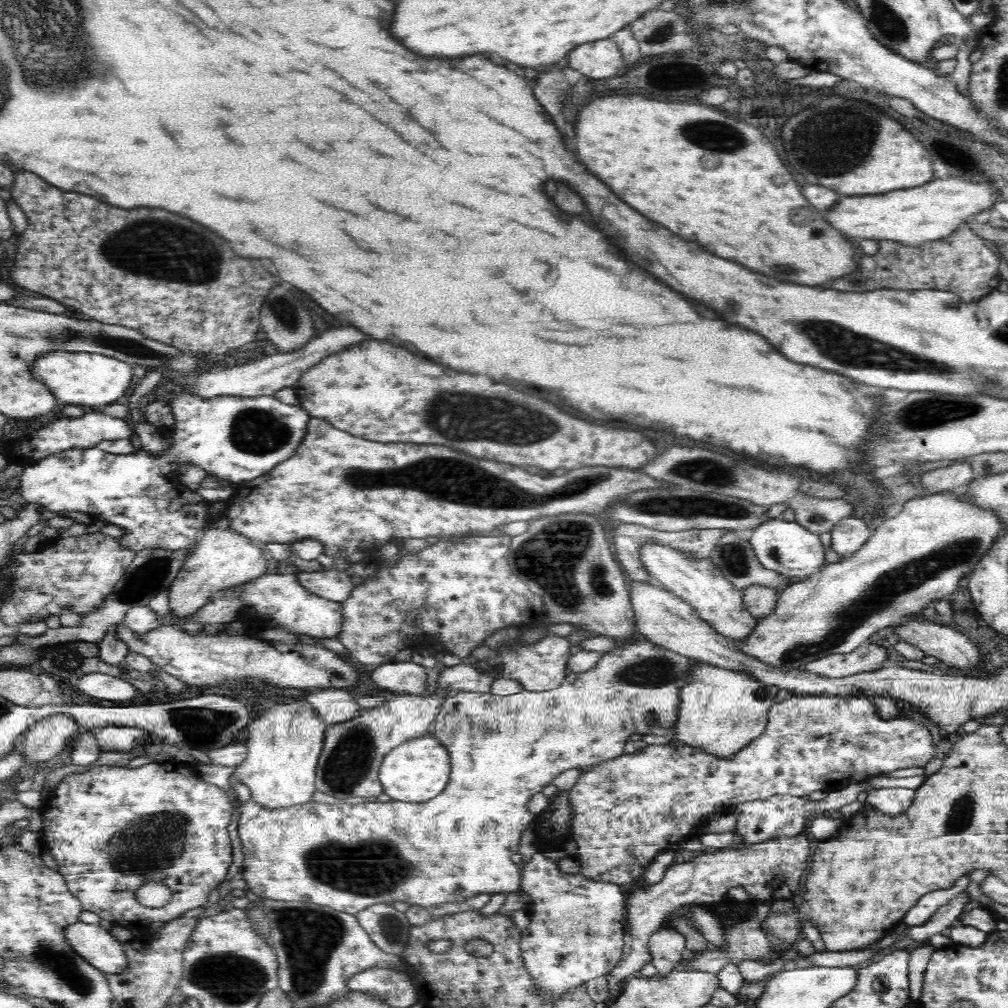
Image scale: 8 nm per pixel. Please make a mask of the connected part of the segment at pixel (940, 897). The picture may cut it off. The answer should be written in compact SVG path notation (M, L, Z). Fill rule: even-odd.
M968 874L961 876L954 884L956 885L952 886L952 888L924 894L924 896L906 912L901 922L906 923L908 926L922 926L922 924L926 924L941 906L944 906L944 904L954 899L962 887L970 884L970 877L968 877Z

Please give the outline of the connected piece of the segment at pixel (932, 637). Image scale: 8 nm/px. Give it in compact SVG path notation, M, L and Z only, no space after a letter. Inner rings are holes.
M908 618L897 625L894 634L923 650L926 655L965 669L966 674L974 674L974 669L982 665L980 651L974 643L948 626L939 623L920 622Z

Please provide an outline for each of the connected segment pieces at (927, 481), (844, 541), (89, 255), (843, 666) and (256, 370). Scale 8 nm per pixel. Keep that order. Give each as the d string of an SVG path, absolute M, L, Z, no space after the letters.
M956 459L954 464L926 470L921 474L921 484L930 494L952 492L966 486L974 479L972 467L963 459Z
M842 518L830 530L831 548L834 554L848 556L860 550L872 536L872 529L860 518Z
M20 170L14 174L14 184L9 189L11 198L22 209L22 213L28 219L28 226L18 236L19 243L16 244L15 263L10 269L9 282L15 282L15 286L22 286L34 292L43 294L44 297L50 297L64 304L66 307L75 309L77 315L83 318L90 318L106 324L120 325L126 328L132 328L143 334L146 338L157 340L162 344L170 344L176 349L182 349L188 353L204 354L206 352L213 354L224 354L226 350L238 348L246 342L252 342L261 331L260 310L268 292L282 284L282 280L278 276L272 276L260 260L248 260L248 258L236 258L236 254L230 250L230 244L226 238L210 232L208 228L202 228L200 224L166 212L166 210L154 210L154 208L134 208L134 210L122 210L122 208L114 208L108 206L104 202L98 202L92 196L82 196L82 194L74 194L74 192L66 192L60 188L54 188L48 184L44 178L40 178L33 172Z
M866 641L847 653L830 653L808 663L805 670L830 678L844 678L858 672L874 672L889 660L888 650L882 645Z
M336 328L330 332L324 332L322 336L314 338L312 342L308 342L302 349L290 353L269 354L259 360L246 362L243 364L226 365L225 367L214 368L210 372L204 372L200 378L193 384L192 391L196 396L202 398L218 398L218 396L270 396L286 388L292 387L299 382L299 378L314 364L318 364L322 358L340 352L348 346L360 344L364 340L370 340L370 336L366 336L364 332L356 330L356 328Z

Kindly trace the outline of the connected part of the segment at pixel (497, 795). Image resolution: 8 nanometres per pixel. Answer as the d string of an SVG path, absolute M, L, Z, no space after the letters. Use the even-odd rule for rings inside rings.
M550 633L545 638L538 640L534 644L525 645L510 641L496 649L495 661L500 661L498 676L506 677L522 684L525 689L512 695L492 695L491 693L479 694L474 692L460 692L452 698L447 698L440 707L434 721L434 737L448 749L450 755L450 776L445 789L426 802L402 802L392 799L389 802L369 802L359 804L339 803L329 805L315 801L304 804L268 808L252 800L241 804L241 813L237 824L238 838L242 844L243 867L242 874L246 881L247 890L254 894L274 900L281 901L310 901L318 905L332 907L340 912L347 912L355 915L371 904L394 903L396 901L408 902L411 905L429 907L440 903L462 902L467 898L472 898L476 894L482 893L510 893L520 891L520 876L522 876L523 865L514 863L511 859L513 854L518 853L522 833L534 820L535 815L526 808L526 803L536 792L541 792L542 788L552 783L552 780L561 772L566 772L569 768L590 768L612 760L624 754L624 747L628 738L632 734L652 734L652 724L660 724L664 728L671 729L678 720L678 706L680 704L681 689L688 682L688 674L692 668L696 668L696 660L687 656L679 655L668 648L658 646L646 639L630 642L622 642L607 653L604 653L596 666L586 672L570 673L566 675L567 662L572 656L570 647L572 646L566 638L561 638Z

